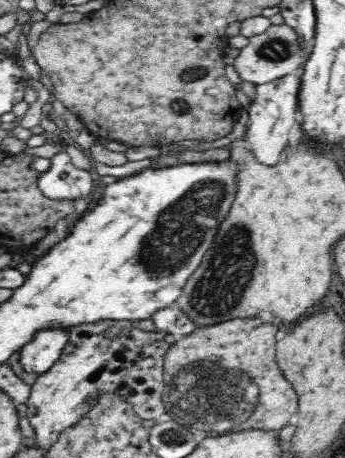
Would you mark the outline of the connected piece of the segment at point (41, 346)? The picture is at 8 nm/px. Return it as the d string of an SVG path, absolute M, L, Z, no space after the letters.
M39 330L20 351L20 363L27 373L37 376L50 370L67 345L68 330Z

